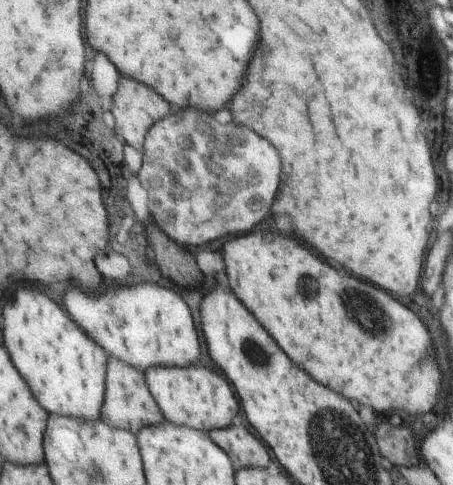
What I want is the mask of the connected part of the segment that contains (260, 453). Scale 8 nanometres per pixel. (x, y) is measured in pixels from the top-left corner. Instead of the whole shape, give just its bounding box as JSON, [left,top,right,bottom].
[209,425,272,469]

